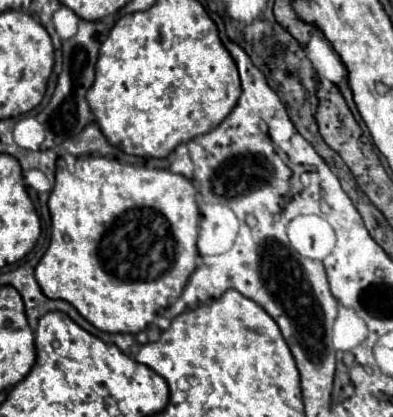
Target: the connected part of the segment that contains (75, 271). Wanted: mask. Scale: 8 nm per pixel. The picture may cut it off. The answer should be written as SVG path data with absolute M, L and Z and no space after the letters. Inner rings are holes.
M84 155L75 161L73 169L67 167L67 163L63 159L57 161L57 181L55 187L51 189L49 195L49 213L51 213L51 243L49 249L45 251L45 255L41 257L39 265L35 267L35 279L41 287L41 291L49 297L49 299L63 299L69 301L93 327L97 327L99 331L107 331L107 333L139 333L143 331L157 315L159 309L167 307L167 301L177 299L189 279L189 275L193 273L193 267L197 267L197 219L201 219L197 201L195 201L195 185L185 179L183 175L171 173L167 166L156 167L157 159L150 159L146 164L123 163L117 159L105 159L103 156Z

